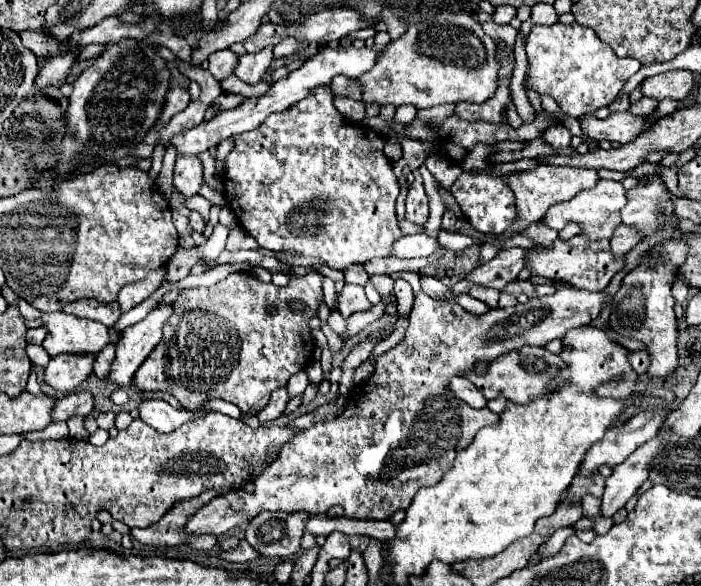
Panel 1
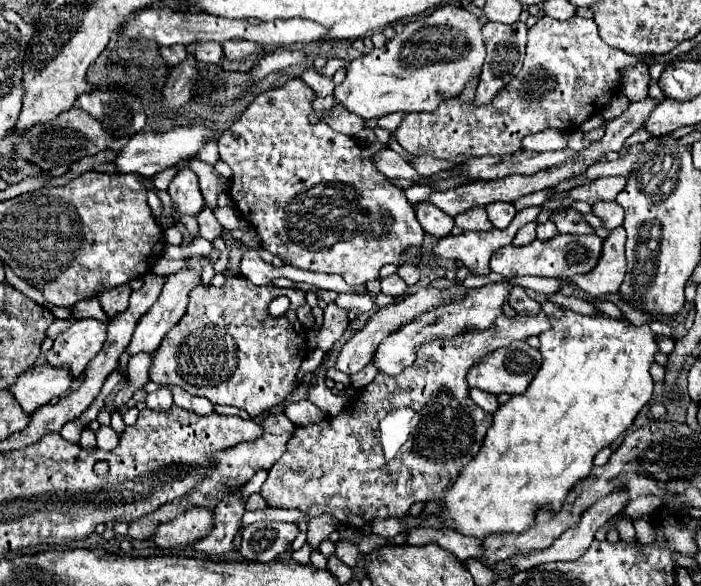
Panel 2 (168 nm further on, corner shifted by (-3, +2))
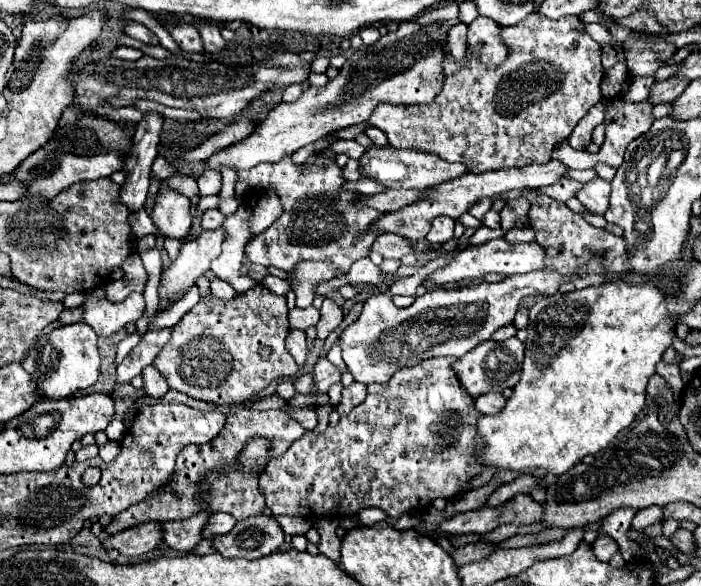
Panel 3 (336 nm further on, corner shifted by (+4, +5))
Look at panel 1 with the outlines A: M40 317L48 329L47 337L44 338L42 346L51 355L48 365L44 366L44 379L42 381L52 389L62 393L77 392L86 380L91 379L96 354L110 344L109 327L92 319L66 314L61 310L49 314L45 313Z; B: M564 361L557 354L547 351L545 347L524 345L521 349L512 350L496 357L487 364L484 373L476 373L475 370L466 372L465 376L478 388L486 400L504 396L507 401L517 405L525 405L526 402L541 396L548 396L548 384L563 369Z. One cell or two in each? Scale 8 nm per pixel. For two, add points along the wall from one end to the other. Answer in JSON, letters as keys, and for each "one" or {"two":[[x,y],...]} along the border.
{"A":{"two":[[95,355],[92,353],[60,353],[51,357]]},"B":"one"}

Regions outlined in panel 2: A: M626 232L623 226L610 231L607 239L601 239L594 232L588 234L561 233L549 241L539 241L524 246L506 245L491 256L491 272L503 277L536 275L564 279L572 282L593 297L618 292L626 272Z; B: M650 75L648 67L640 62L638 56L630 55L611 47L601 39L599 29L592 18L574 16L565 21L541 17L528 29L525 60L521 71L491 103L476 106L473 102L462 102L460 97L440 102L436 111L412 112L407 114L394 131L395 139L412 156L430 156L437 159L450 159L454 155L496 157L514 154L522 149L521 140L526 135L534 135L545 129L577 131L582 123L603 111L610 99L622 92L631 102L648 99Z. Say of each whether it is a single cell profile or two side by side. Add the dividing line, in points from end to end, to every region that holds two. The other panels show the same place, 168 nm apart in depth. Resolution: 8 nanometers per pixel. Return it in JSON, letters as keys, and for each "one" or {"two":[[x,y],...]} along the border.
{"A":{"two":[[604,239],[598,261],[593,268],[585,274],[575,274],[564,279]]},"B":{"two":[[639,62],[631,66],[620,77],[620,91]]}}

